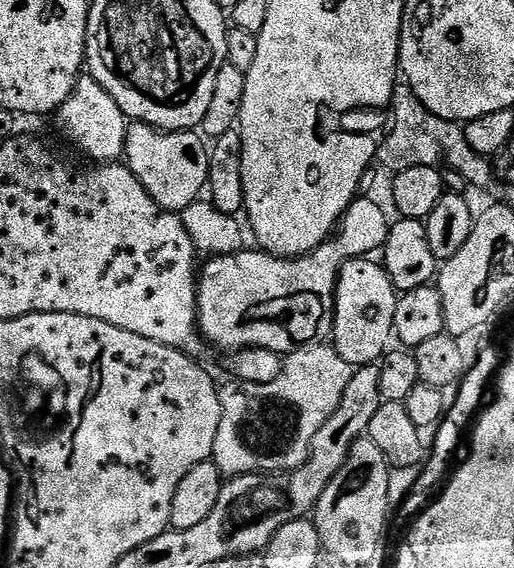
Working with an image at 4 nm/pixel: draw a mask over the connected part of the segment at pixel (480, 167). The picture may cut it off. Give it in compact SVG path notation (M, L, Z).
M399 84L391 97L390 113L395 113L395 123L387 134L387 139L381 142L377 150L378 165L383 165L390 172L398 172L414 166L446 167L449 170L461 172L472 187L487 186L493 178L493 166L488 159L483 158L469 146L465 140L463 126L457 122L441 120L441 116L433 116L421 100L411 91L410 86Z

